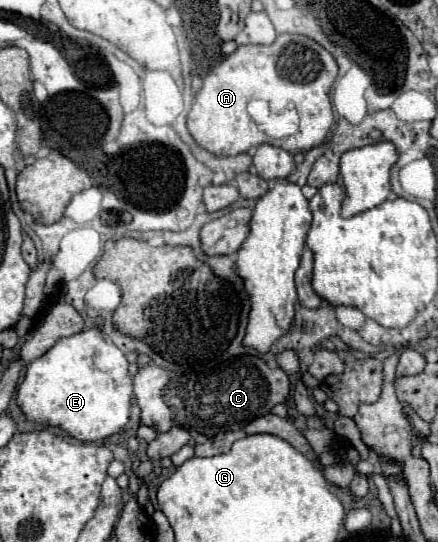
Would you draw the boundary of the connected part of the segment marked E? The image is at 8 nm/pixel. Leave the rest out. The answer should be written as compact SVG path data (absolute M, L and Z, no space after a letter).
M89 328L57 344L27 366L23 384L17 390L17 404L27 420L59 426L83 442L97 442L117 434L131 412L133 382L125 354L103 338L99 328Z

